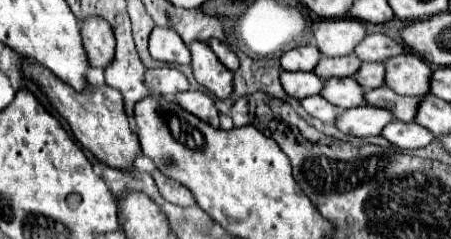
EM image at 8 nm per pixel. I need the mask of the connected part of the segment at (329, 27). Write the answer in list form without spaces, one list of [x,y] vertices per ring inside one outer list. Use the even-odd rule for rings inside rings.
[[[353,17],[321,19],[313,23],[313,35],[321,55],[341,57],[355,51],[355,47],[367,35],[367,27],[363,21],[357,21]]]

